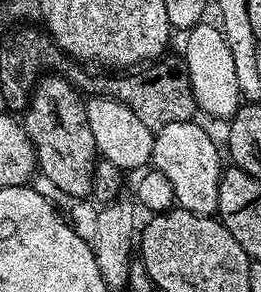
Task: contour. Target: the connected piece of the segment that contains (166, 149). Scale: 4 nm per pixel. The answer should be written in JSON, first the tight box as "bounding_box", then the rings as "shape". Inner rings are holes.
{"bounding_box":[152,121,224,216],"shape":[[[198,121],[173,123],[157,128],[152,167],[171,183],[172,193],[181,210],[208,216],[213,216],[217,212],[224,159],[222,163],[213,137],[198,124]]]}

